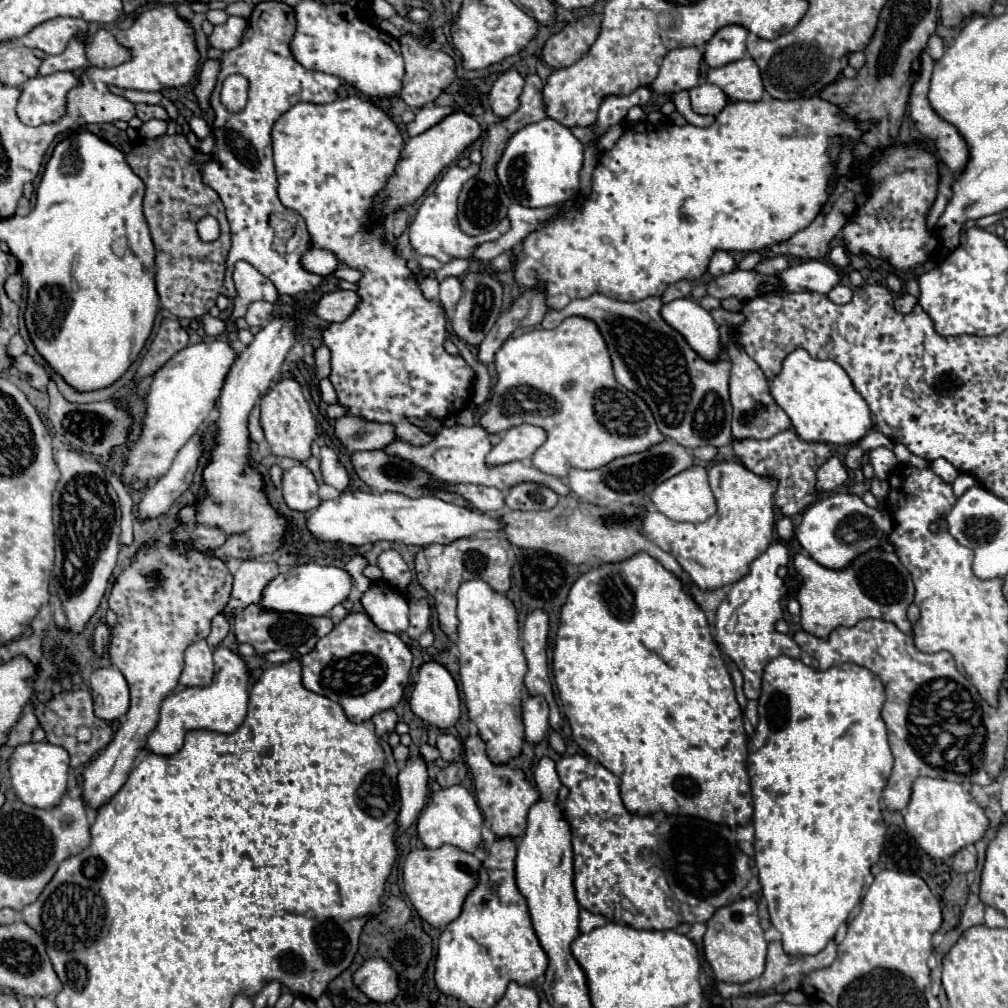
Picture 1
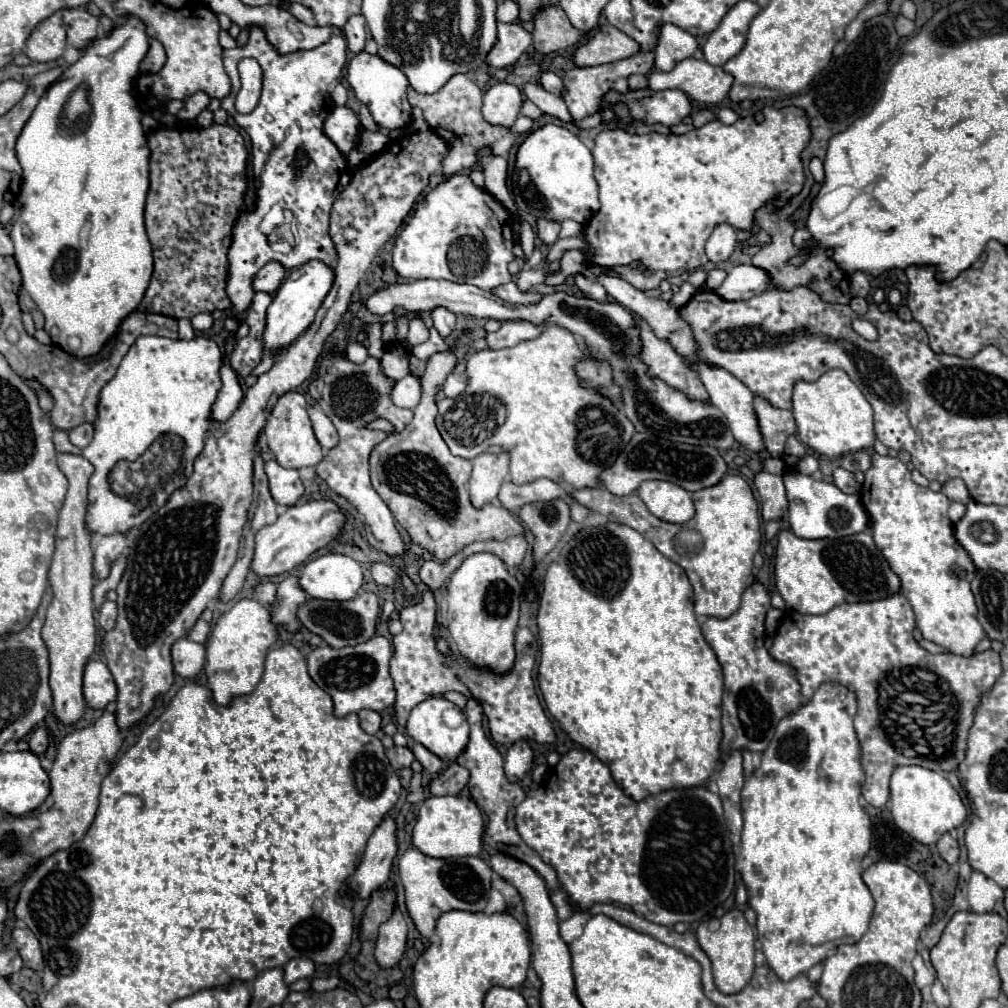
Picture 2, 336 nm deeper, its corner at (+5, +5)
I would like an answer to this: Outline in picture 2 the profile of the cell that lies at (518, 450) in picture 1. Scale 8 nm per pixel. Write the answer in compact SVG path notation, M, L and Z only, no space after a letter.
M481 453L479 457L471 459L471 465L473 473L469 479L469 495L473 507L481 509L483 505L493 503L497 499L499 487L509 473L509 457L507 453Z

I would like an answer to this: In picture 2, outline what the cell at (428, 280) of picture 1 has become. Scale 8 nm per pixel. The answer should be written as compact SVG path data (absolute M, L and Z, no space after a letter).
M413 317L413 319L409 321L407 341L409 341L411 345L419 345L419 343L423 343L423 341L427 341L427 339L429 339L429 329L425 327L423 319L421 319L421 317Z

